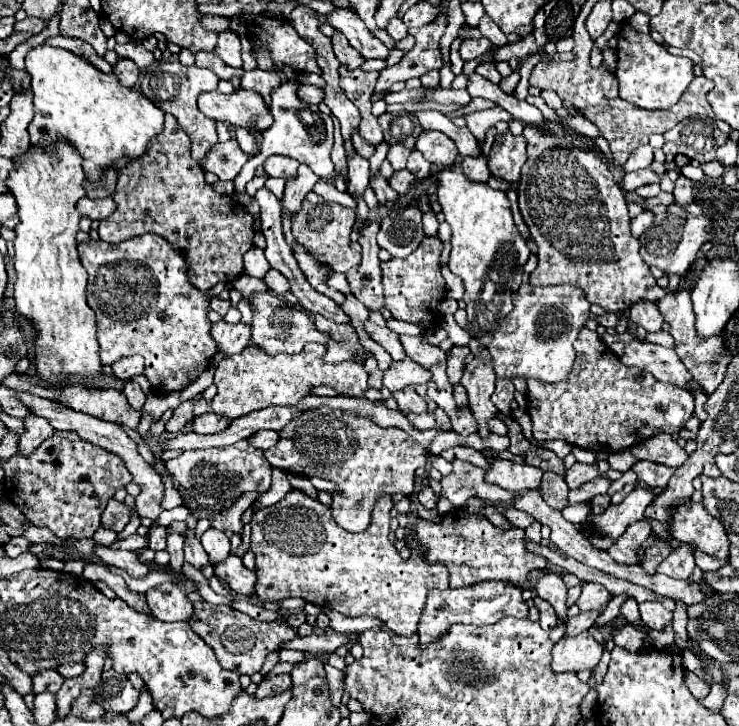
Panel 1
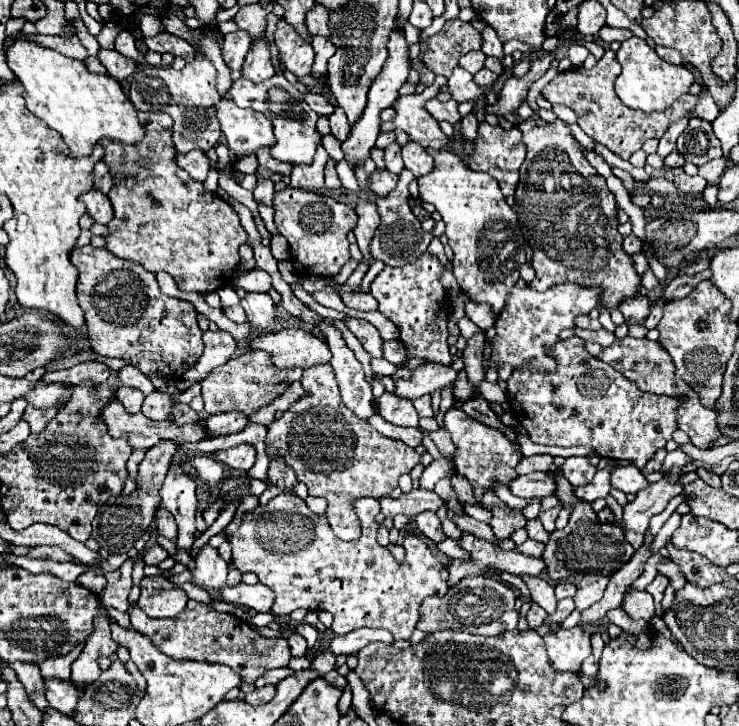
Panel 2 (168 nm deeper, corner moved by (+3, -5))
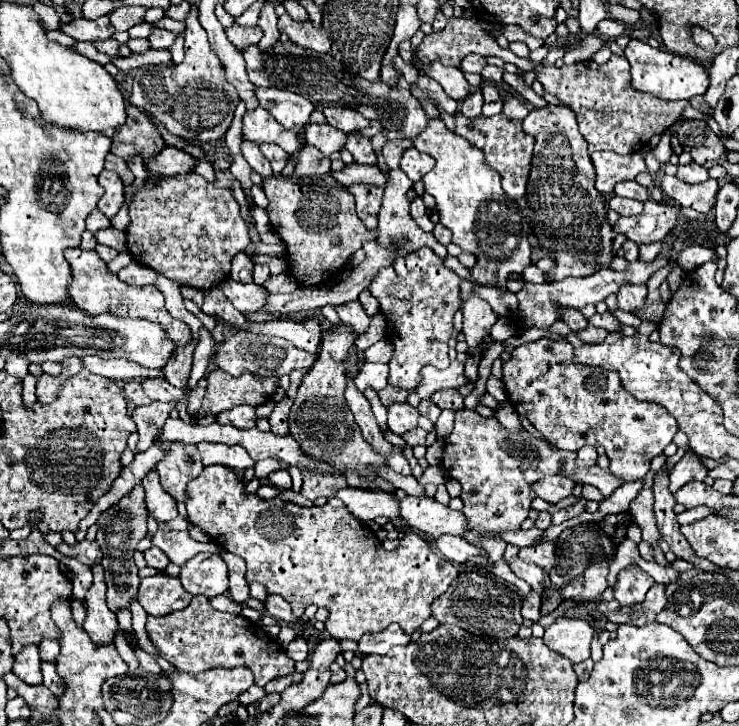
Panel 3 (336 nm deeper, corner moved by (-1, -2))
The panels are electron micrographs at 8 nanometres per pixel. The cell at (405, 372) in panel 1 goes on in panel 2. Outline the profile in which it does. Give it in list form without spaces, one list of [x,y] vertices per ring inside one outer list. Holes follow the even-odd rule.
[[[426,362],[422,366],[418,366],[408,380],[404,380],[404,378],[394,380],[394,384],[396,384],[394,394],[408,398],[408,400],[416,400],[424,394],[432,394],[432,392],[452,384],[456,380],[456,376],[458,376],[458,372],[450,366],[442,366],[438,362],[434,362],[434,364]]]

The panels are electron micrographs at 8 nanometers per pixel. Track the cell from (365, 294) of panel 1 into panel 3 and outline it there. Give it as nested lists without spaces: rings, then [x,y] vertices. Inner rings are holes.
[[[354,183],[348,187],[348,191],[356,197],[356,211],[362,223],[368,229],[376,229],[384,187],[366,187],[364,183],[358,183],[358,185]]]

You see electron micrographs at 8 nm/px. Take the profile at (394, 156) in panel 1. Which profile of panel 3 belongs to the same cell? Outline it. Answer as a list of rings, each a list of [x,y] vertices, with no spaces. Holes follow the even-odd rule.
[[[394,139],[394,141],[388,141],[382,149],[382,155],[388,163],[390,169],[398,169],[400,167],[400,157],[406,149],[412,147],[412,141],[410,139]]]

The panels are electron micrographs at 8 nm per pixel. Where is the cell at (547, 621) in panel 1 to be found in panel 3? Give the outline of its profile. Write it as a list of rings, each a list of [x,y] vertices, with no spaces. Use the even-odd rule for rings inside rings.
[[[530,591],[524,599],[522,599],[522,617],[530,619],[530,621],[538,621],[540,619],[540,595],[536,591]]]

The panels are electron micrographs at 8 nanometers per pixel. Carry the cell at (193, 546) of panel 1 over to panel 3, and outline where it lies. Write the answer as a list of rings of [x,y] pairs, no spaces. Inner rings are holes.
[[[158,437],[154,441],[166,455],[156,463],[160,483],[176,501],[186,499],[186,483],[202,473],[202,463],[196,445],[184,443],[162,443]]]

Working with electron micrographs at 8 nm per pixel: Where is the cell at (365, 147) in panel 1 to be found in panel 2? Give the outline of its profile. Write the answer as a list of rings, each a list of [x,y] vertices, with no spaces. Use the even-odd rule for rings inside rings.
[[[337,106],[335,112],[329,117],[329,123],[331,133],[342,142],[346,140],[351,130],[351,125],[340,106]]]

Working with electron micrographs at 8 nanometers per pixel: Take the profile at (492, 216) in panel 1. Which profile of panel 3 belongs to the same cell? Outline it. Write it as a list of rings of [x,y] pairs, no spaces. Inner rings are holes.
[[[430,119],[422,135],[414,137],[412,143],[418,151],[436,159],[434,169],[422,181],[426,191],[436,199],[440,223],[452,231],[452,243],[476,257],[472,277],[482,285],[496,283],[506,291],[510,273],[522,273],[530,265],[532,247],[528,241],[528,223],[516,201],[500,187],[498,171],[486,163],[478,147],[452,133],[440,119]]]

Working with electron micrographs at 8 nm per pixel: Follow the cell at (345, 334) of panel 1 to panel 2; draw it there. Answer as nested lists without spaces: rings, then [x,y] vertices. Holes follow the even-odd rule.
[[[300,328],[262,334],[254,338],[250,346],[266,350],[278,368],[310,368],[330,362],[330,348],[326,342]]]

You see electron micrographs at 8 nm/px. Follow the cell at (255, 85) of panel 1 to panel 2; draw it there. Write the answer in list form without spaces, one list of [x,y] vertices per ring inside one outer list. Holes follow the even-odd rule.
[[[258,38],[254,40],[254,48],[252,52],[248,52],[244,66],[242,66],[242,76],[252,80],[252,82],[264,82],[268,78],[272,78],[274,66],[270,60],[270,52],[268,52],[268,40],[266,38]]]

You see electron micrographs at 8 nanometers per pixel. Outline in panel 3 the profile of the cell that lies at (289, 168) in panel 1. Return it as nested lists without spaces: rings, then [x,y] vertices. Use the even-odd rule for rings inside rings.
[[[262,143],[260,145],[260,151],[264,153],[264,157],[268,159],[268,161],[272,161],[272,159],[282,159],[282,161],[288,161],[288,153],[286,151],[282,151],[278,145],[274,145],[274,143]]]

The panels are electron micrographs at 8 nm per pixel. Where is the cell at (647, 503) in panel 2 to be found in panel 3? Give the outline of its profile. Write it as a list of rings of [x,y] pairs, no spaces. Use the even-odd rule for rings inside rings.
[[[686,451],[686,455],[674,465],[674,471],[670,471],[670,491],[676,493],[682,485],[688,481],[704,481],[708,475],[708,467],[702,463],[700,455],[694,451]]]

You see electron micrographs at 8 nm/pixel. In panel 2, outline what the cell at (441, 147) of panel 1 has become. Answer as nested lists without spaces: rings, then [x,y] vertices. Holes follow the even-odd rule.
[[[408,142],[402,148],[402,158],[404,158],[404,166],[416,176],[424,176],[434,168],[434,158],[428,154],[428,150],[416,142]]]

